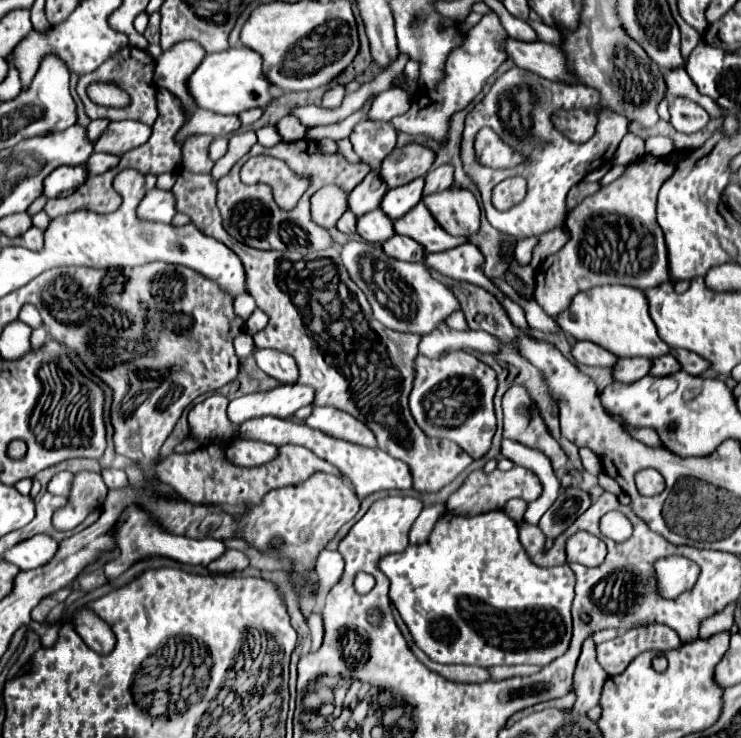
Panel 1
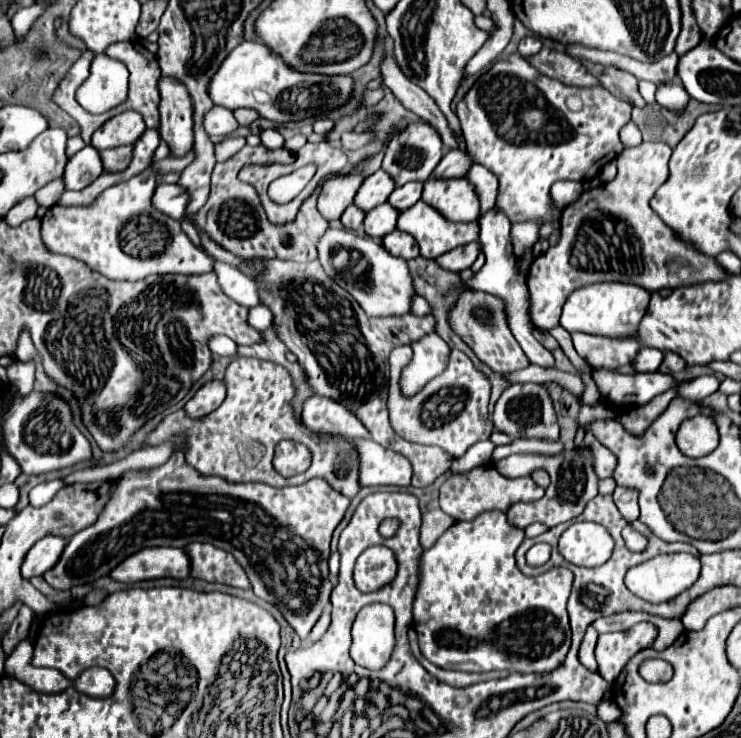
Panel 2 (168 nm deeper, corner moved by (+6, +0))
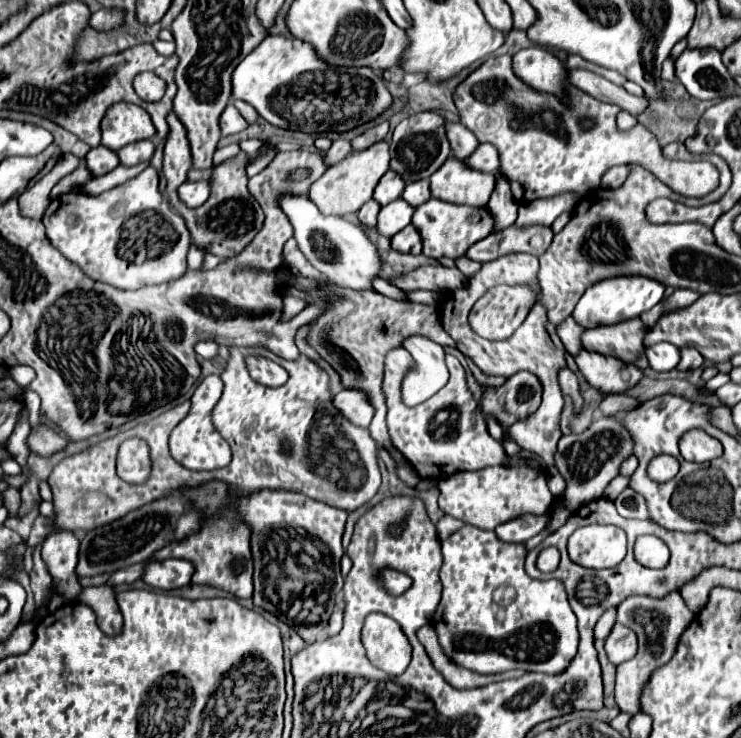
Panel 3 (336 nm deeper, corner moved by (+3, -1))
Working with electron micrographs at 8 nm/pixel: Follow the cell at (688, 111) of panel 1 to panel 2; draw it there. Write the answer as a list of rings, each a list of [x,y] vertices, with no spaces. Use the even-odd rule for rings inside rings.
[[[674,80],[670,84],[660,84],[658,86],[658,92],[656,92],[656,102],[664,108],[668,108],[670,112],[682,116],[688,102],[690,102],[690,96],[686,94],[684,86],[680,84],[680,80]]]

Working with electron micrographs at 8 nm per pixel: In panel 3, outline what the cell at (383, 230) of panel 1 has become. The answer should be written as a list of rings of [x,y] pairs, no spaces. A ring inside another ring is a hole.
[[[397,199],[389,205],[385,205],[379,213],[379,223],[377,223],[379,235],[393,237],[395,233],[399,233],[403,227],[407,227],[411,223],[413,211],[415,211],[415,207],[411,207],[405,199]]]

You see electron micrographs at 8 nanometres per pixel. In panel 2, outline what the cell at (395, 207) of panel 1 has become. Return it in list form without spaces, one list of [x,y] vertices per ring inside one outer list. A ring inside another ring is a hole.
[[[408,182],[400,188],[396,188],[390,196],[388,196],[388,204],[392,208],[396,208],[398,212],[404,212],[408,210],[410,206],[414,206],[418,200],[420,200],[420,194],[422,194],[422,182]]]

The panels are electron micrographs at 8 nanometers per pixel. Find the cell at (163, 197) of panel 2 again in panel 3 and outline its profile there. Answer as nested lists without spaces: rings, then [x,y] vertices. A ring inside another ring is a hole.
[[[185,181],[179,187],[179,199],[187,207],[201,207],[211,193],[211,183],[209,181]]]

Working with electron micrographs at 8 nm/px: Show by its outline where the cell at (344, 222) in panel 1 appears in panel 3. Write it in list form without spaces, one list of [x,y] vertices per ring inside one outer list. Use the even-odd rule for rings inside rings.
[[[375,199],[367,201],[367,203],[359,209],[359,221],[361,221],[363,225],[367,225],[367,227],[375,227],[375,225],[377,225],[379,209],[381,209],[381,205],[379,205]]]

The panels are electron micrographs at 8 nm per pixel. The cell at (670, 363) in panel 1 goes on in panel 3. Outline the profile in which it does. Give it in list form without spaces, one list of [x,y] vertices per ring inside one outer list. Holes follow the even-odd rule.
[[[687,347],[687,349],[681,349],[681,361],[679,361],[677,369],[679,369],[679,371],[689,371],[689,369],[701,367],[703,363],[705,363],[703,355],[701,355],[697,349]]]

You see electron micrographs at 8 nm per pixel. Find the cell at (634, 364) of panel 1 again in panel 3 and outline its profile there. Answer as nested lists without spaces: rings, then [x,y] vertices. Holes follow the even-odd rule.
[[[657,343],[653,347],[647,347],[647,359],[649,359],[649,367],[653,371],[671,371],[677,367],[681,353],[675,345],[671,343]]]

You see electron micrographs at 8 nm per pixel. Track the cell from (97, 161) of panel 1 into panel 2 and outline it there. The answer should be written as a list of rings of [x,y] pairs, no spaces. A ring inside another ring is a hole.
[[[122,146],[122,148],[112,148],[112,150],[102,150],[102,166],[106,172],[122,172],[128,162],[130,162],[130,150],[132,146]]]

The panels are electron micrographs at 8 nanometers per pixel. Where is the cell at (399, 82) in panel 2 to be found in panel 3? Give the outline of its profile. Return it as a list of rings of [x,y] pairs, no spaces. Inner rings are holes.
[[[447,123],[447,135],[453,155],[461,161],[465,161],[479,147],[477,137],[461,123]]]

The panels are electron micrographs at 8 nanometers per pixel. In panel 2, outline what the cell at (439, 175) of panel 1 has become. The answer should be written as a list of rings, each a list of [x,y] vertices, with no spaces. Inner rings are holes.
[[[450,150],[442,158],[442,162],[434,168],[434,174],[430,178],[446,178],[446,180],[450,180],[450,178],[462,178],[472,162],[474,162],[472,156],[468,156],[466,152]]]

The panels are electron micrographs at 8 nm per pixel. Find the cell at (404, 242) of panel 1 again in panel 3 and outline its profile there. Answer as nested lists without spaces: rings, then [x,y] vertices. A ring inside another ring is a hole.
[[[409,225],[409,227],[405,227],[403,231],[399,231],[397,235],[391,237],[391,247],[401,251],[401,253],[419,255],[421,253],[421,235],[413,225]]]

